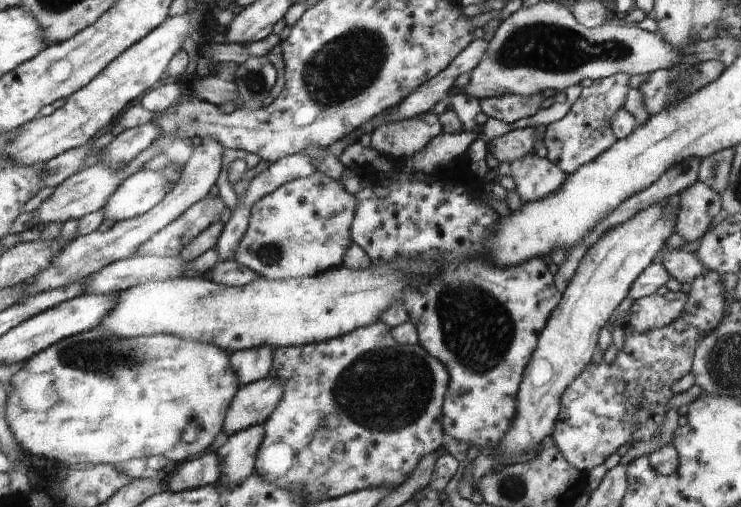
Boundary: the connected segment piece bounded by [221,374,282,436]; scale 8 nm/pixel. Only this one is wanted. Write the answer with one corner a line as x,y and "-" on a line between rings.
269,374
262,380
239,387
226,410
221,432
232,436
250,426
262,425
278,406
278,400
282,400
282,382
270,378

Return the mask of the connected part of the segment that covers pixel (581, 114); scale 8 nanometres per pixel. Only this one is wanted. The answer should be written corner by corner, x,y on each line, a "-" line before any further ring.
622,73
593,80
591,86
582,87
580,97
561,120
546,126
543,142
547,149
546,158
564,174
572,174
581,166
596,160
596,156
617,141
610,128
610,120
626,102
626,95
630,92
630,77
630,74

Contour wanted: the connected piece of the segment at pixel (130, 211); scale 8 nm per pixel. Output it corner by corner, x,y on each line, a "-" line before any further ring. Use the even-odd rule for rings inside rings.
140,170
124,178
116,190
102,204
104,220
120,222
142,216
156,206
170,190
170,182
164,172

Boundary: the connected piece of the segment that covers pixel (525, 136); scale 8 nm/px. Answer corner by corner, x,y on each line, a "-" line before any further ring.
525,127
523,129
510,130
506,134
487,139
487,149
494,158
501,162
514,162
525,157
536,144
535,127

